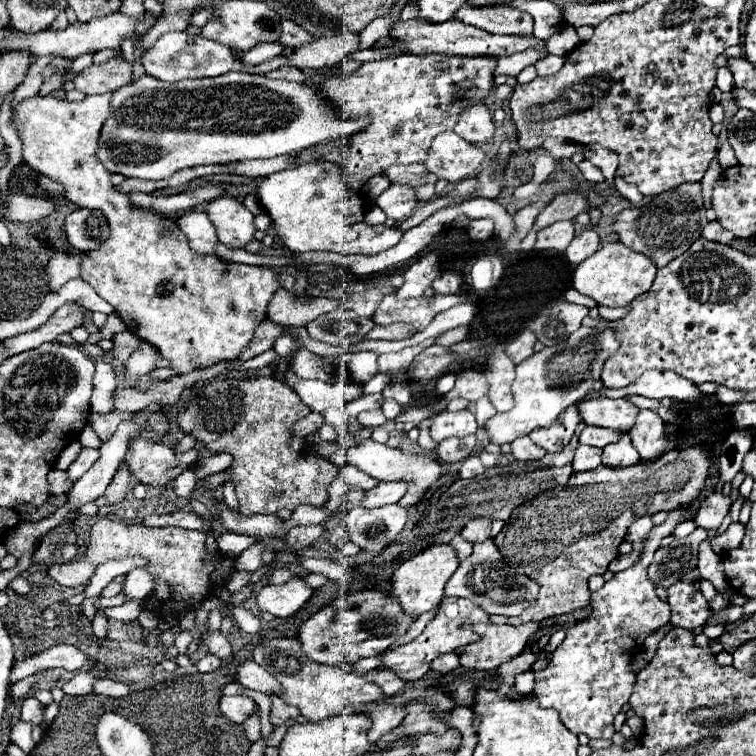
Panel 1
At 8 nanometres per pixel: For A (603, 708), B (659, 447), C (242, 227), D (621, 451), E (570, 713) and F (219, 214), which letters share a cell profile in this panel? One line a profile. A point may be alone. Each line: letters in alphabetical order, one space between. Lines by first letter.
A E
B
C F
D

